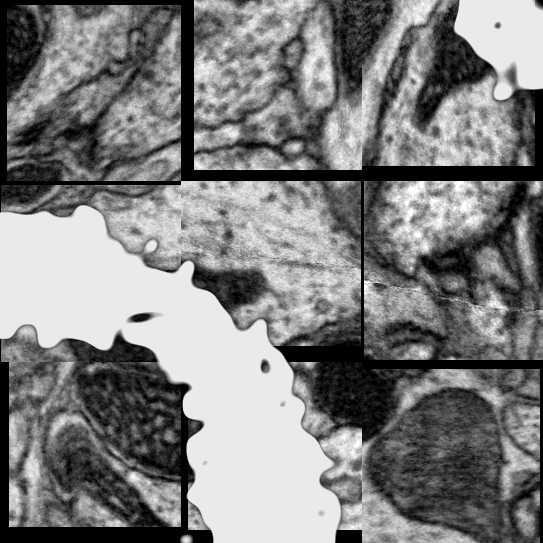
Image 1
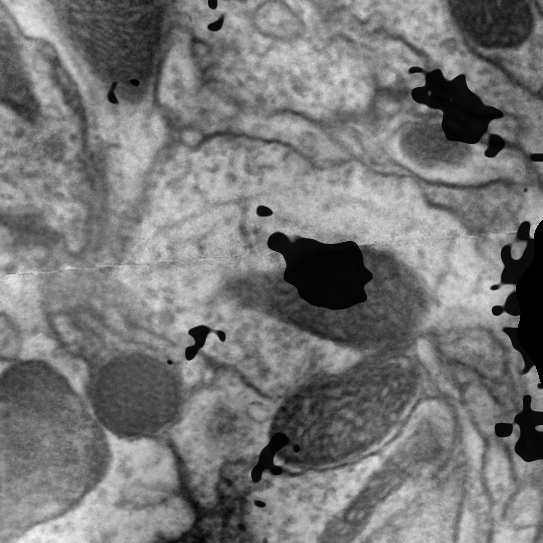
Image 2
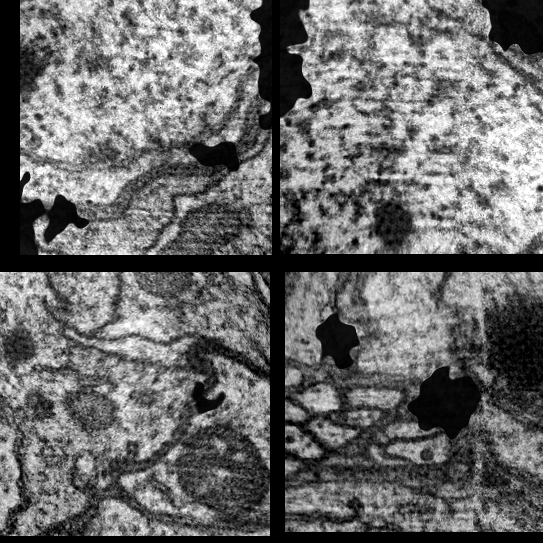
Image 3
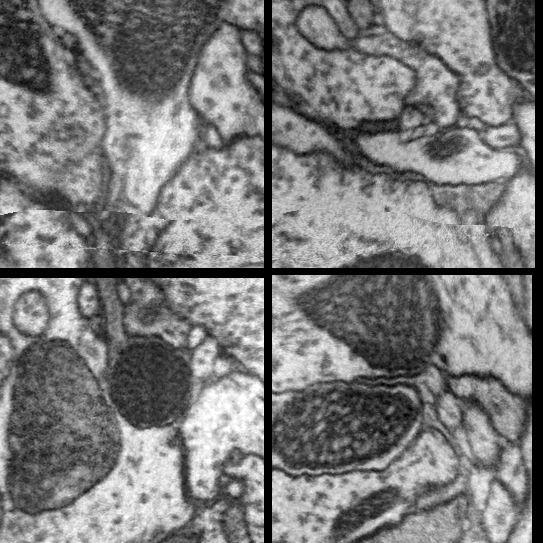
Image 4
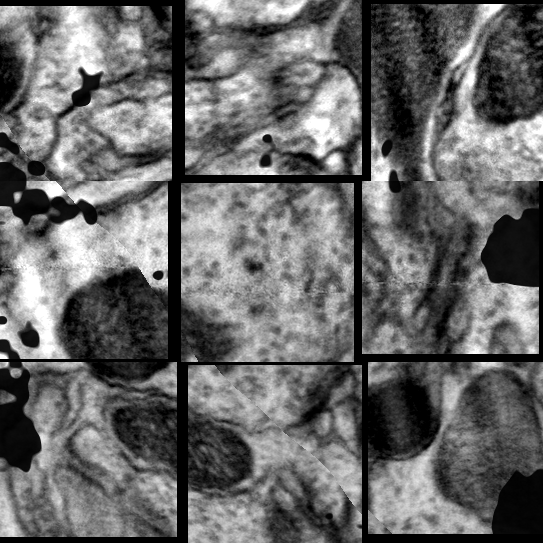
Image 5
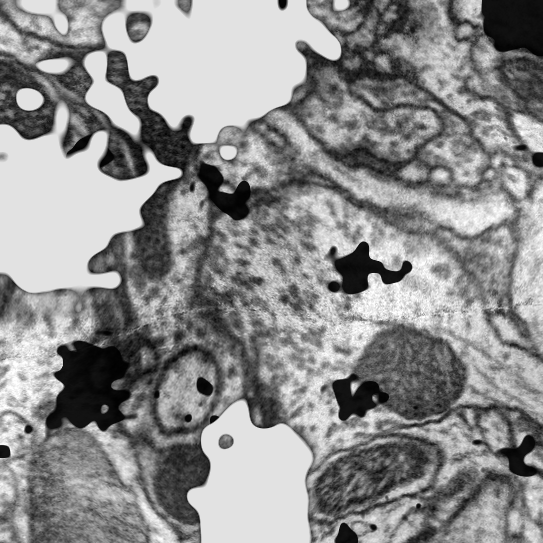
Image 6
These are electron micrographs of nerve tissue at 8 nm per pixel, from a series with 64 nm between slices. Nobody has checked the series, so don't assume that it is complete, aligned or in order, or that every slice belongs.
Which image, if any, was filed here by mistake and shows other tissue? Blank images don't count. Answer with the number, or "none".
3

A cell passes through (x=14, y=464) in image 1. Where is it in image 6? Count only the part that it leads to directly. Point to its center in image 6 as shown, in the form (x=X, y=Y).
(x=493, y=424)

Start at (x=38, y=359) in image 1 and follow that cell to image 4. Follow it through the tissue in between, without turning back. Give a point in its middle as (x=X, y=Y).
(x=508, y=414)

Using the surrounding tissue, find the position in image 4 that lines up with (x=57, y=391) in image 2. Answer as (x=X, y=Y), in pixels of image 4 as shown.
(x=76, y=373)

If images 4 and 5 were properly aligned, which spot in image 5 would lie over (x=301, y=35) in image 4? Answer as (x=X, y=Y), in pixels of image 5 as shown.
(x=248, y=67)

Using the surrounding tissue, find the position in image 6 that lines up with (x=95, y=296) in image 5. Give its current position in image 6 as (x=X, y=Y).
(x=427, y=342)

